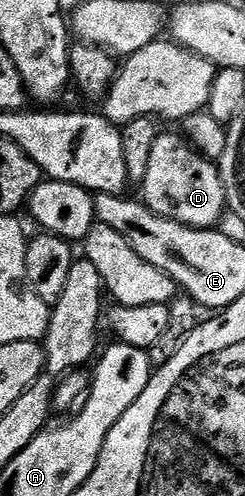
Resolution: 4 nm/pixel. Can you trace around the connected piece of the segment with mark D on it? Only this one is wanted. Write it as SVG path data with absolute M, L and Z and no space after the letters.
M175 132L175 134L159 133L156 144L152 144L152 157L148 159L148 173L145 174L144 180L140 183L140 190L142 190L141 201L145 202L147 208L152 212L192 228L208 230L217 227L218 221L222 218L222 213L225 215L228 210L224 180L222 173L218 171L217 161L199 154L178 132Z

